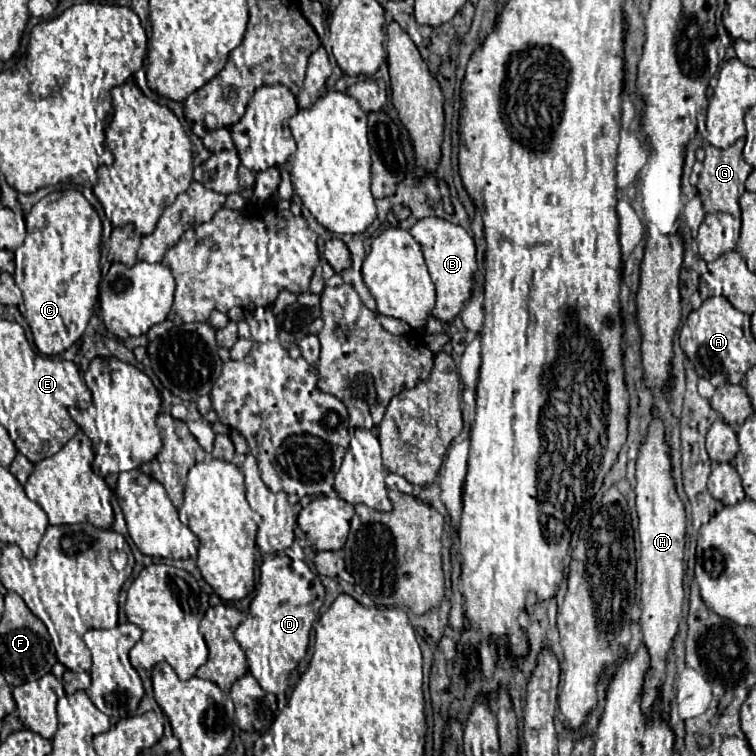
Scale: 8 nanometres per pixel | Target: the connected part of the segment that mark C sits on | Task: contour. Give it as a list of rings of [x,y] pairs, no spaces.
[[[61,190],[39,200],[25,224],[27,238],[13,252],[15,270],[11,274],[23,294],[25,313],[21,314],[31,328],[37,350],[45,356],[59,356],[83,336],[97,304],[101,220],[79,190]]]

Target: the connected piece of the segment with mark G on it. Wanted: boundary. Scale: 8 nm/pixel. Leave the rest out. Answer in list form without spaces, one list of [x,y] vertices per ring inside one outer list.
[[[745,136],[737,138],[735,144],[725,150],[708,144],[705,150],[705,160],[703,160],[703,172],[697,182],[697,191],[701,202],[703,202],[705,214],[723,212],[731,214],[733,218],[741,216],[739,198],[746,191],[745,182],[752,171],[752,167],[743,159],[744,144]]]

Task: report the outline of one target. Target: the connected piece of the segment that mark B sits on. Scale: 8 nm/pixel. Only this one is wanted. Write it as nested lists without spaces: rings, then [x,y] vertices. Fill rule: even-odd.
[[[439,216],[421,218],[409,232],[421,244],[425,264],[437,288],[437,304],[433,316],[441,322],[453,322],[453,318],[463,310],[463,304],[469,300],[473,288],[473,274],[477,270],[473,238],[465,232],[465,228],[455,226]]]

